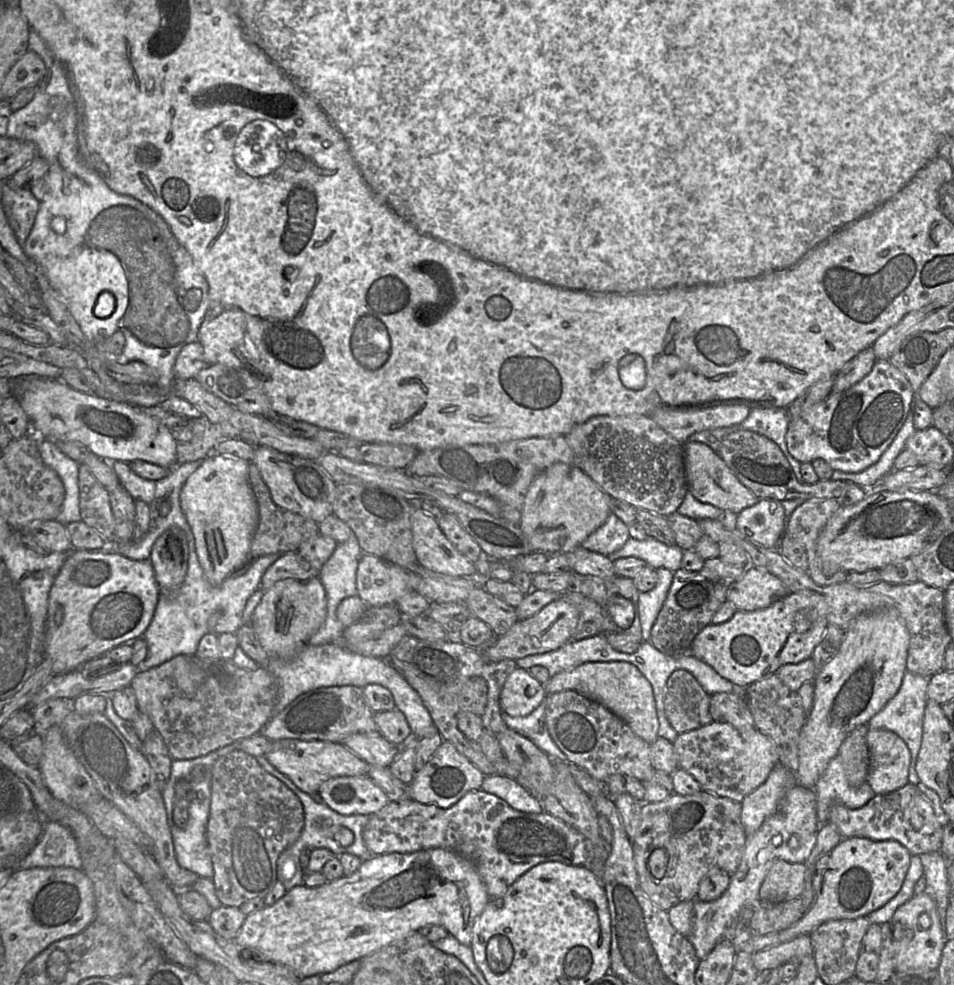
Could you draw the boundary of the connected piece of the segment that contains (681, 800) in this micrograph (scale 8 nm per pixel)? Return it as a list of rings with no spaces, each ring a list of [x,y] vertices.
[[[701,790],[693,795],[678,795],[673,793],[666,800],[661,802],[644,802],[641,808],[641,819],[637,832],[631,841],[636,871],[639,877],[640,888],[649,900],[663,910],[668,911],[680,902],[697,899],[699,884],[702,878],[713,868],[718,867],[725,870],[730,877],[736,872],[745,848],[747,835],[741,822],[741,803],[727,797],[717,796],[713,793]]]

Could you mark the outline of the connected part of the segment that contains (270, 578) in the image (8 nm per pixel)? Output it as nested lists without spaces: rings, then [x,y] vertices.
[[[297,551],[283,553],[262,576],[260,588],[267,590],[284,579],[306,580],[317,577],[320,570],[313,567]]]

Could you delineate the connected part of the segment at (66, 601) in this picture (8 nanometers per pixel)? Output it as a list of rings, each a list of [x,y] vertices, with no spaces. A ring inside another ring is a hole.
[[[72,549],[49,592],[43,656],[52,660],[54,675],[78,670],[87,661],[124,642],[133,642],[147,630],[160,596],[150,559],[134,560],[106,550]]]

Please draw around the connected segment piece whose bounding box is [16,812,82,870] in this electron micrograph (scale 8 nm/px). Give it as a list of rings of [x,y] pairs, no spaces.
[[[40,812],[43,833],[33,849],[22,858],[16,868],[70,867],[82,870],[82,860],[72,832],[63,824],[48,821]]]

